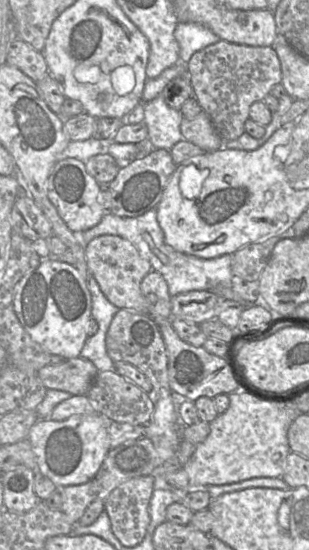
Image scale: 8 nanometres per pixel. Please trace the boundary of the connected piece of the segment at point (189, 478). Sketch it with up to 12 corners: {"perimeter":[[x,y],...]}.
{"perimeter":[[238,388],[174,490],[281,477],[286,403]]}

